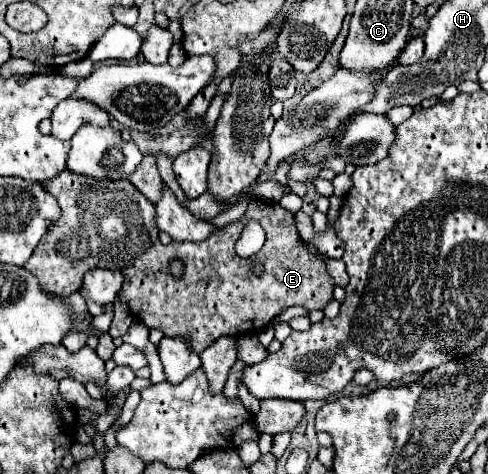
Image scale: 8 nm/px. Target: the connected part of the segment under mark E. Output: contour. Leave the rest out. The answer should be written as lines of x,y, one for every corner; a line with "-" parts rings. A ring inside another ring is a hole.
63,171
63,175
57,175
51,181
41,183
59,203
61,217
55,221
49,231
43,235
41,243
33,251
31,259
25,263
27,271
35,273
43,285
45,291
51,291
57,297
67,297
71,293
77,293
83,281
83,273
91,267
115,267
123,269
125,273
125,285
121,289
121,295
127,299
131,313
135,319
145,323
149,329
161,329
167,337
181,337
189,343
191,351
201,353
205,347
209,347
215,339
223,335
243,335
243,333
259,333
265,329
273,317
277,317
283,309
291,305
303,305
309,311
323,309
333,299
333,287
335,281
327,273
325,257
309,251
307,243
297,233
295,227
295,213
283,209
279,203
263,203
263,201
251,201
247,205
247,211
243,219
229,223
217,231
213,231
205,241
199,242
175,242
163,245
159,241
159,229
155,223
155,205
143,197
129,181
97,181
87,179
83,175
71,175
71,171
-
249,219
257,219
265,233
267,241
263,249
259,251
259,257
251,259
239,259
235,253
235,241
241,235
245,223
-
173,259
183,261
185,269
181,279
175,279
169,273
169,265
-
261,263
263,273
253,275
253,265

